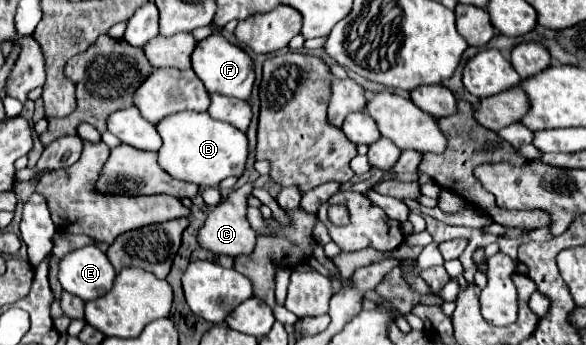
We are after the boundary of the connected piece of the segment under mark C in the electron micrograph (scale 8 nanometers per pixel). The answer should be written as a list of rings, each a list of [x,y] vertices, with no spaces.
[[[252,183],[242,185],[240,189],[232,191],[222,203],[216,205],[216,209],[206,217],[206,223],[202,225],[202,229],[198,231],[198,243],[202,249],[212,251],[214,255],[246,255],[254,249],[256,245],[256,233],[250,227],[248,219],[246,219],[246,199],[250,195]]]

